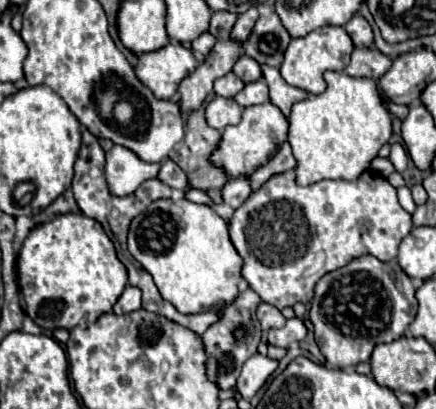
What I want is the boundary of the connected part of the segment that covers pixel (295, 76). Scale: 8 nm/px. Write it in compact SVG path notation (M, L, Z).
M323 26L303 38L291 40L291 44L285 50L285 60L281 64L281 76L291 86L297 86L309 94L321 94L327 86L323 80L323 72L325 70L335 70L335 72L345 70L345 66L349 64L351 52L353 52L353 42L341 26Z

